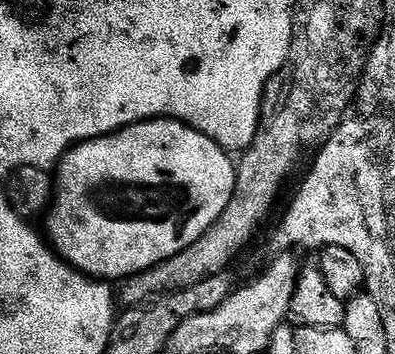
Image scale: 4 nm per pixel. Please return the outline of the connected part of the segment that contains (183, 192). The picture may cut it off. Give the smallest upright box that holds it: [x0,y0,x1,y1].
[47,119,237,283]

